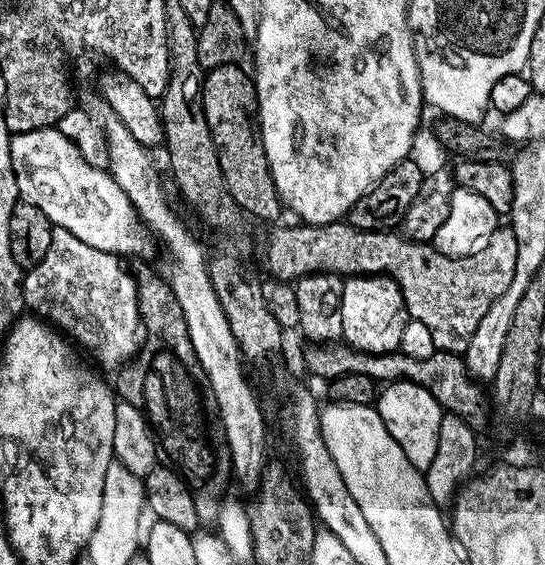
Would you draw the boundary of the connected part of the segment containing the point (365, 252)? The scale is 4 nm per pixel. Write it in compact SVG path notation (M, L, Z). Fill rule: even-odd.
M346 220L324 226L294 225L283 226L267 238L263 266L273 277L288 284L307 274L382 274L393 278L401 288L408 315L429 328L436 351L444 354L462 355L466 351L477 324L481 324L493 300L509 288L513 268L517 268L517 236L507 224L496 226L481 252L460 258L445 256L434 245L405 238L402 233L362 230Z

